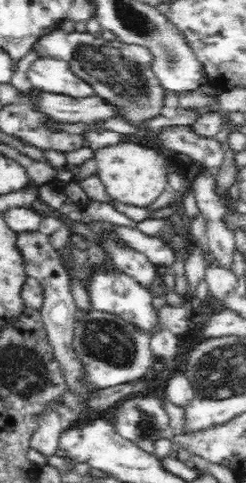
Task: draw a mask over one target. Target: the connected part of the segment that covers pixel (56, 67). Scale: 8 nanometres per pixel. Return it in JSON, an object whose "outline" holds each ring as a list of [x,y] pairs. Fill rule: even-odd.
{"outline":[[[39,58],[27,70],[31,84],[43,92],[65,94],[72,98],[95,95],[95,88],[78,76],[66,61]]]}

